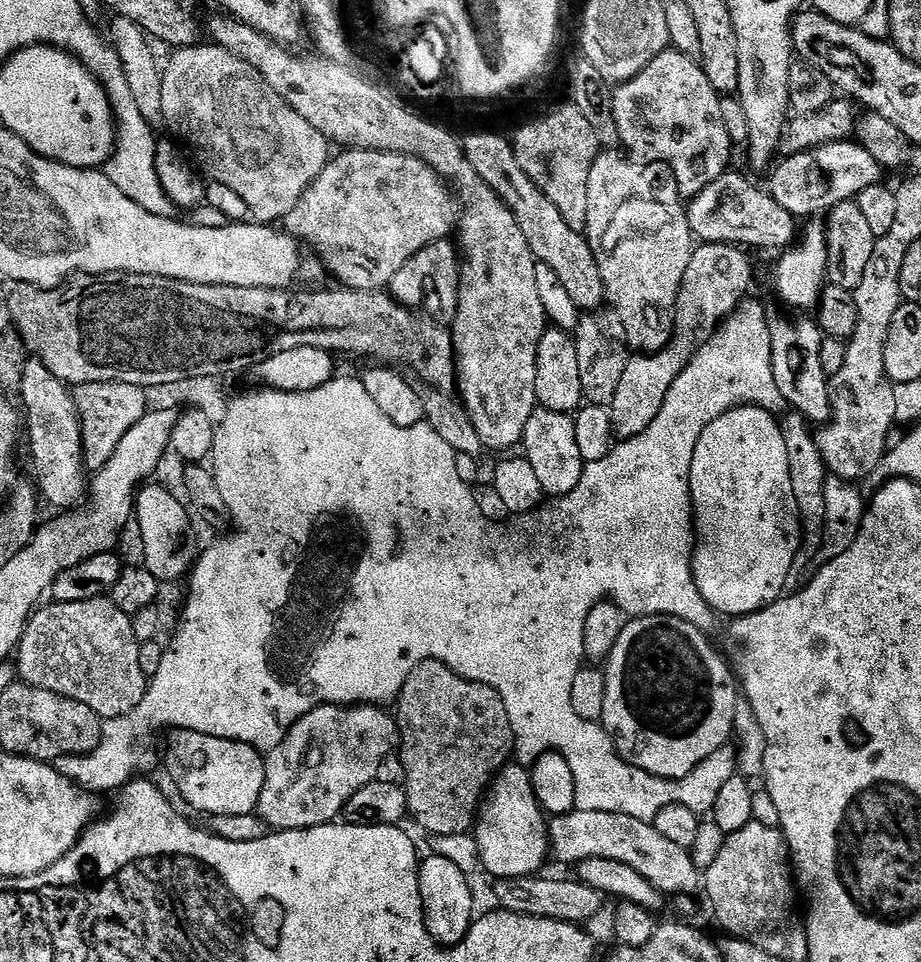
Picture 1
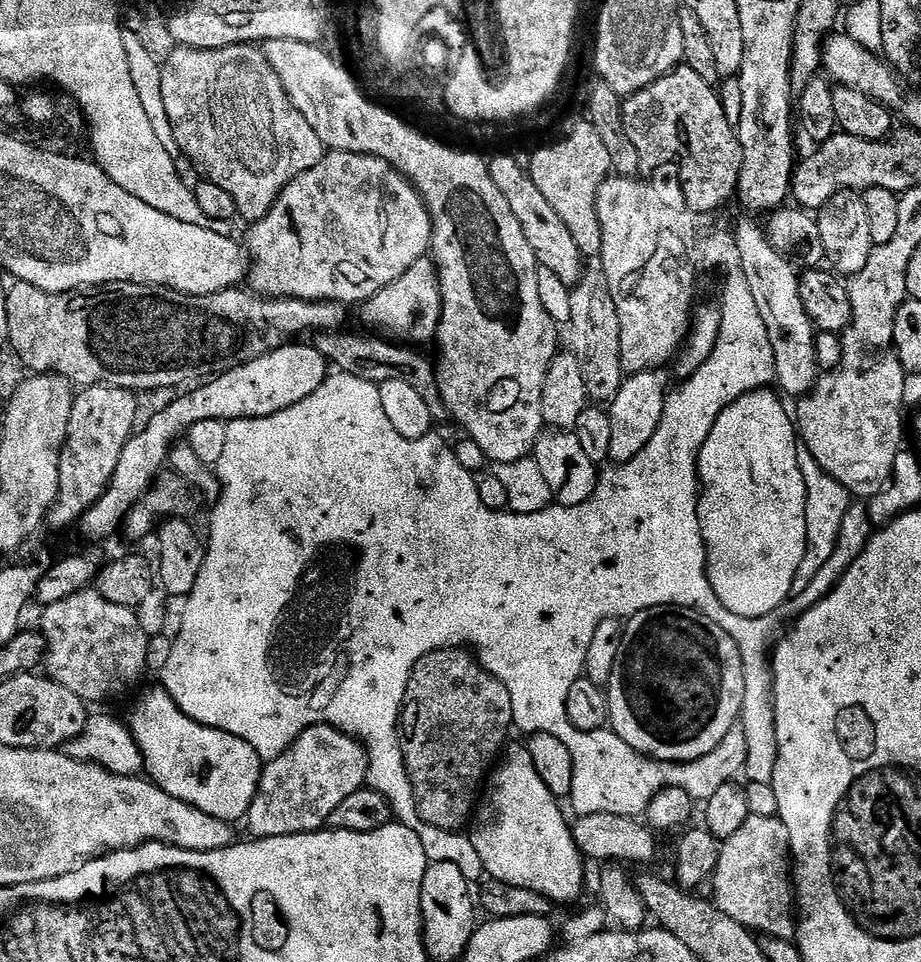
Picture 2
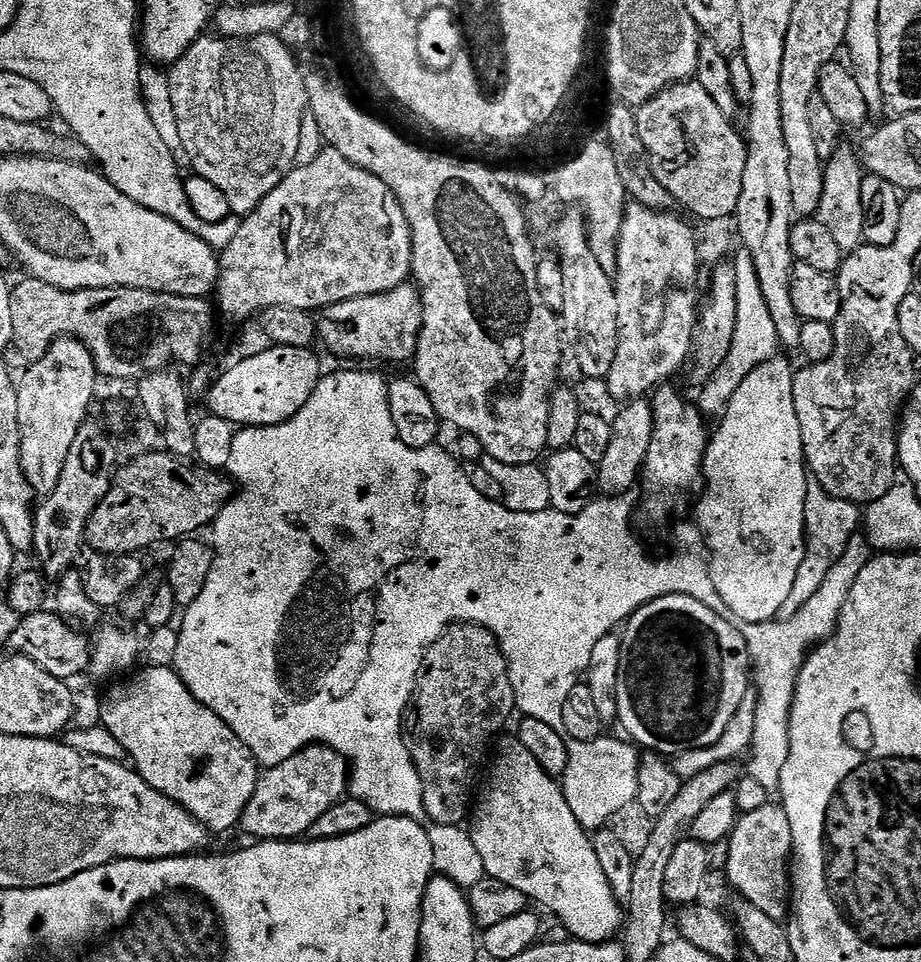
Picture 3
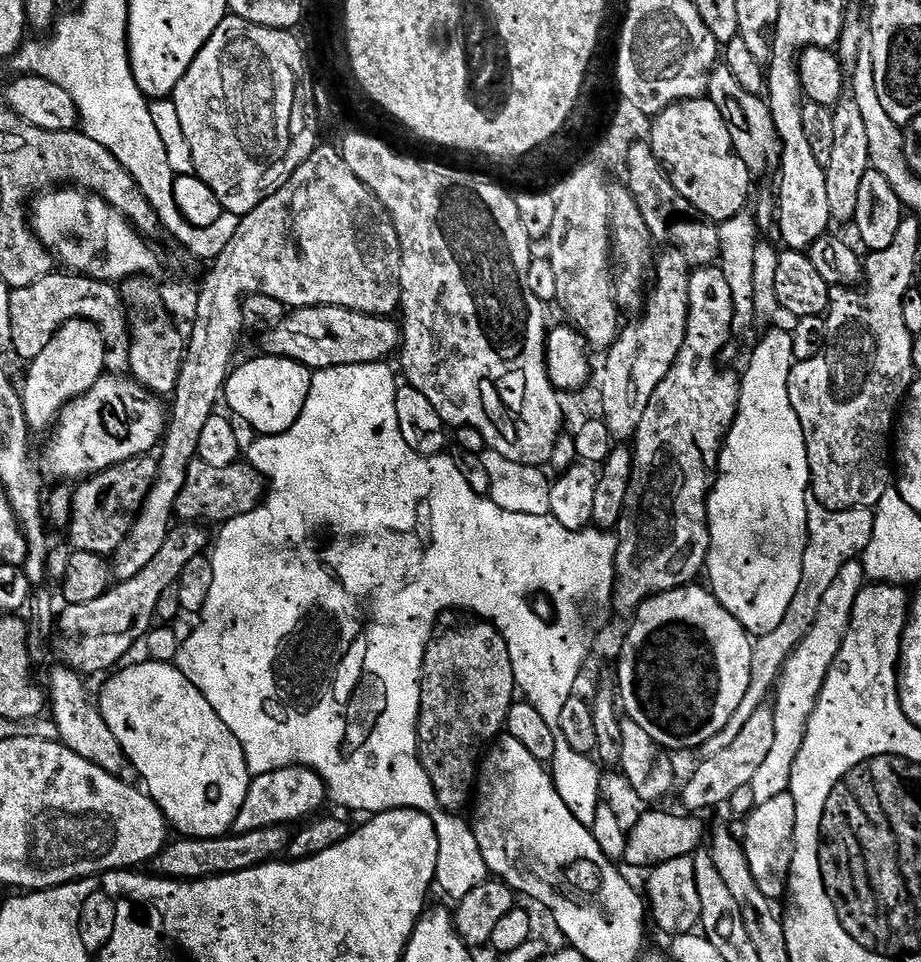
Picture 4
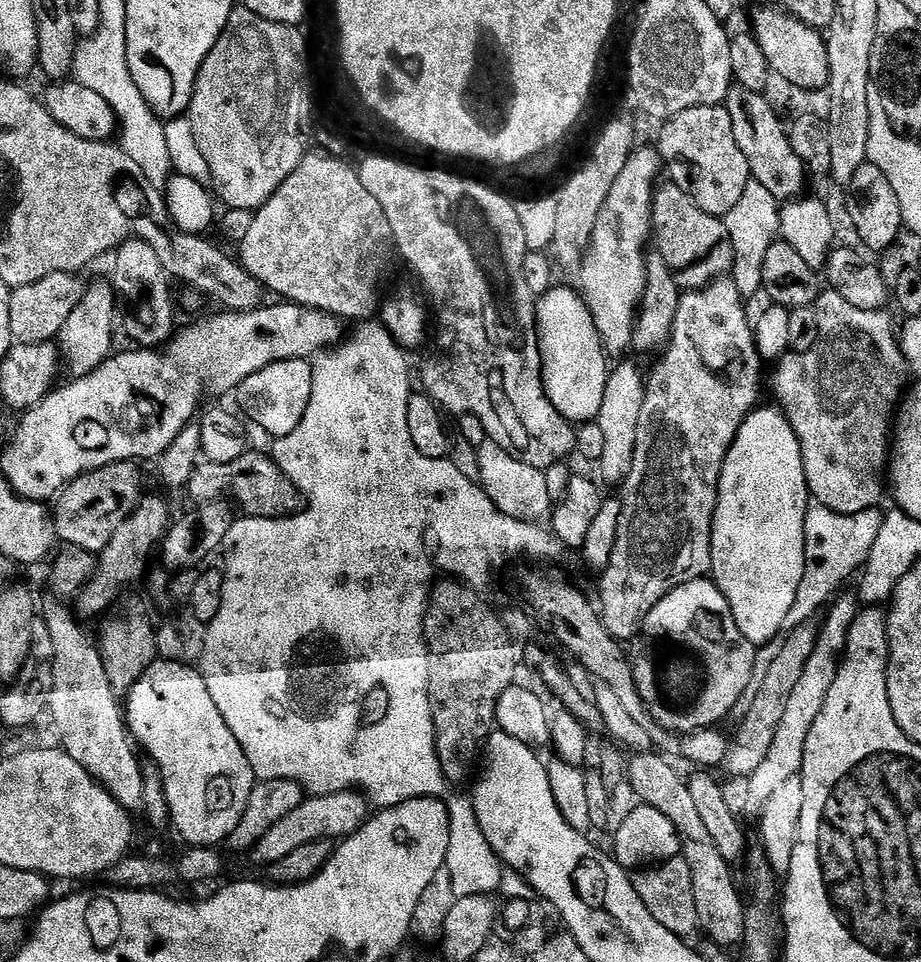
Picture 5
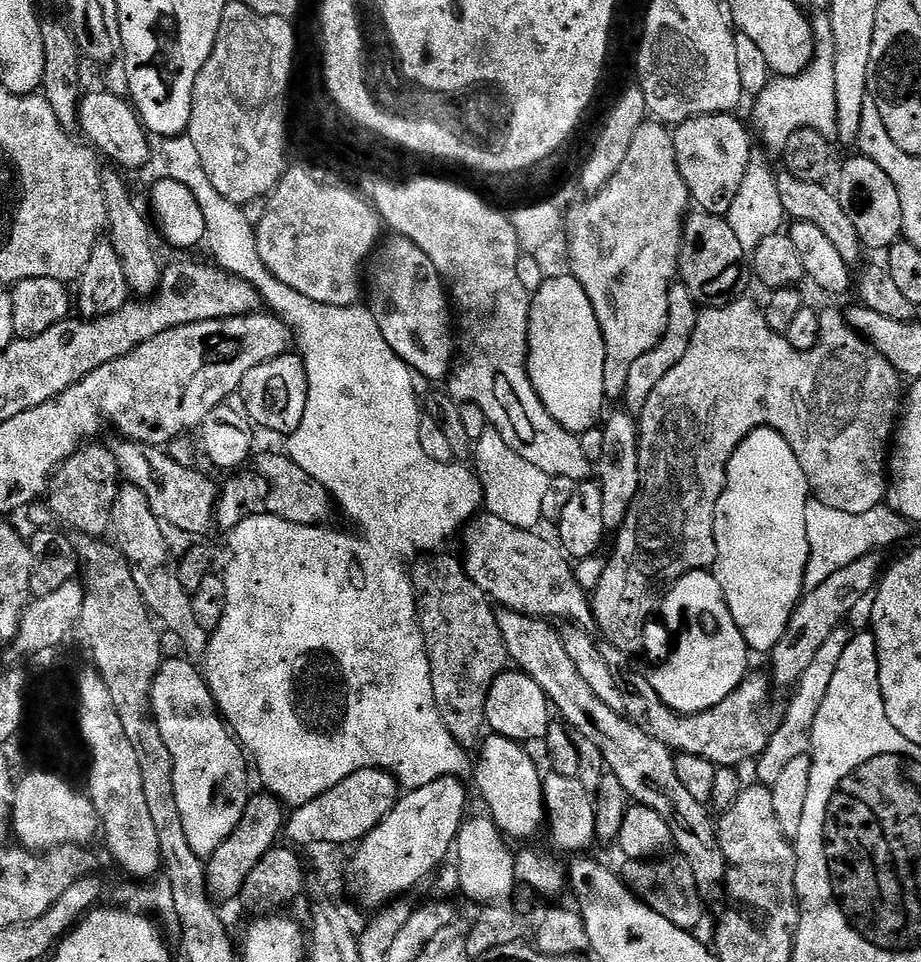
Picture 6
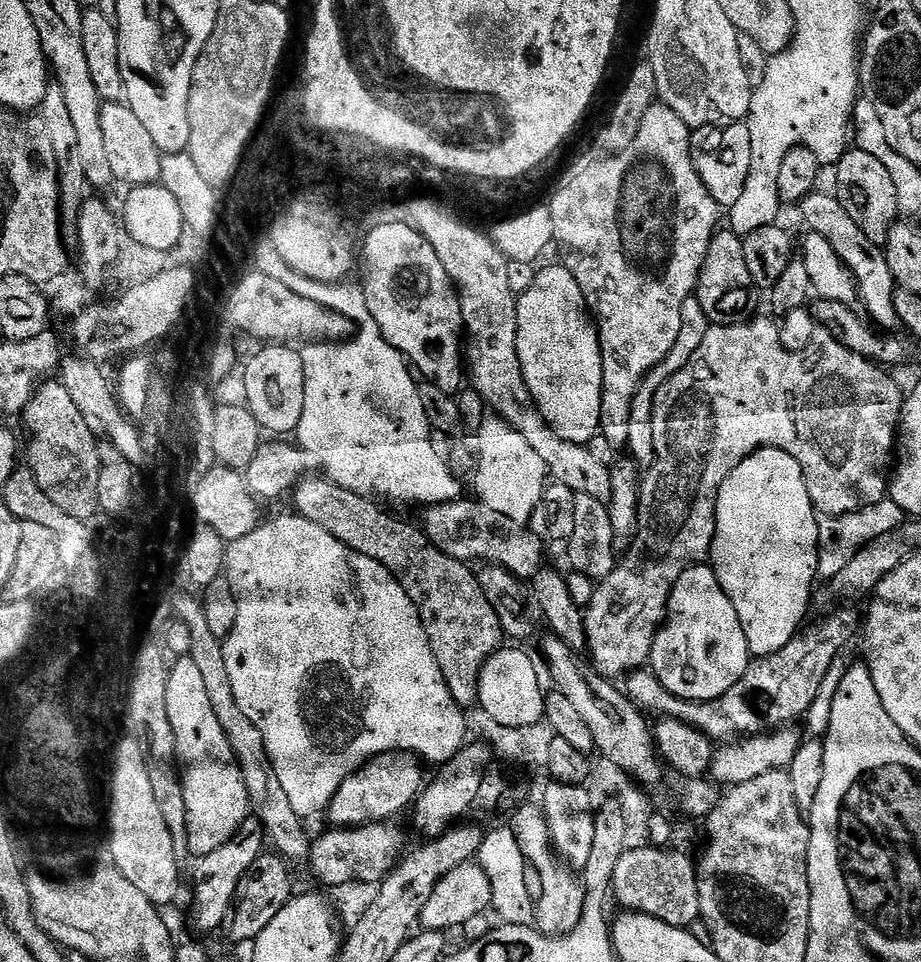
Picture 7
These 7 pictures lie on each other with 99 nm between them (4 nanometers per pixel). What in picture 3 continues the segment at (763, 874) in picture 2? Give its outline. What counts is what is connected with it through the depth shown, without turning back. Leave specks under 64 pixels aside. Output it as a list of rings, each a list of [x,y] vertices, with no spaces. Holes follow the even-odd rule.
[[[770,802],[762,810],[743,813],[726,840],[728,846],[728,880],[735,895],[770,914],[770,918],[783,921],[790,912],[790,861],[792,831],[790,818],[779,803]]]

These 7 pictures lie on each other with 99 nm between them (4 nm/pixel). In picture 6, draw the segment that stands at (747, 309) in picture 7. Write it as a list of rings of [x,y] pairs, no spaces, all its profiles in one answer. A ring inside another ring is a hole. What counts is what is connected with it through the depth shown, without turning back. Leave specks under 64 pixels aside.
[[[696,210],[685,219],[678,276],[697,305],[716,306],[731,301],[744,284],[744,268],[746,272],[744,247],[742,242],[738,242],[734,230],[730,230],[725,217]]]

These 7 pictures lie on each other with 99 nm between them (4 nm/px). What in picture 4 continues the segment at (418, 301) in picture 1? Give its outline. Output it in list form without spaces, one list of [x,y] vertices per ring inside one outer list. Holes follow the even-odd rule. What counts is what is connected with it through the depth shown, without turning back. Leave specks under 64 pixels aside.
[[[314,306],[313,308],[297,308],[289,311],[278,325],[265,331],[263,351],[269,356],[290,358],[294,362],[304,364],[307,368],[319,370],[334,366],[354,366],[355,364],[378,364],[387,361],[388,355],[395,353],[402,343],[402,328],[395,319],[381,318],[362,314],[354,310],[346,310],[338,306]]]

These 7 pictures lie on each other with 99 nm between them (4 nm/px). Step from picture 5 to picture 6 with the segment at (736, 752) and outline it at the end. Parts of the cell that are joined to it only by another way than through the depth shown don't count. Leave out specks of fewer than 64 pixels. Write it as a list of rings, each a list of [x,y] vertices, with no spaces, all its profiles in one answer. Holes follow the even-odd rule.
[[[879,551],[866,554],[858,558],[858,562],[850,562],[850,566],[837,570],[830,578],[826,578],[826,582],[822,582],[822,586],[814,586],[805,591],[796,603],[796,609],[792,611],[786,634],[778,638],[778,646],[774,646],[770,653],[770,680],[775,687],[777,684],[780,688],[791,689],[799,682],[802,674],[806,674],[810,667],[810,662],[814,662],[814,654],[818,654],[820,647],[826,646],[826,638],[830,638],[834,630],[841,628],[856,603],[877,587],[882,575],[880,556]]]

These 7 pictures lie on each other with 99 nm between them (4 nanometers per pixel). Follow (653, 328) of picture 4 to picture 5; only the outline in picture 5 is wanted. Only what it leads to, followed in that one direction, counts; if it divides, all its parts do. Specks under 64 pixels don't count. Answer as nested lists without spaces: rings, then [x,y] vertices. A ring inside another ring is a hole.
[[[620,364],[611,369],[606,382],[606,392],[602,394],[602,410],[598,410],[595,422],[602,428],[603,453],[598,469],[599,479],[608,484],[623,485],[624,479],[630,474],[630,466],[634,458],[634,446],[638,438],[638,414],[642,414],[644,401],[645,377],[632,364]]]

